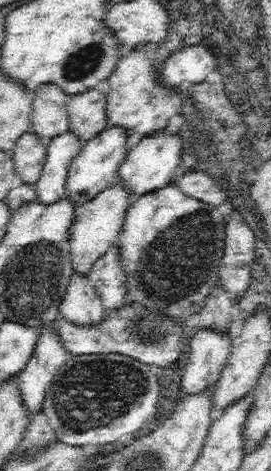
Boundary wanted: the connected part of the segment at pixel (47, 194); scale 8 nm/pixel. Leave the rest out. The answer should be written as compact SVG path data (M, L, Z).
M70 129L49 140L41 177L34 184L38 200L43 204L51 204L66 197L69 167L82 150L81 140Z

